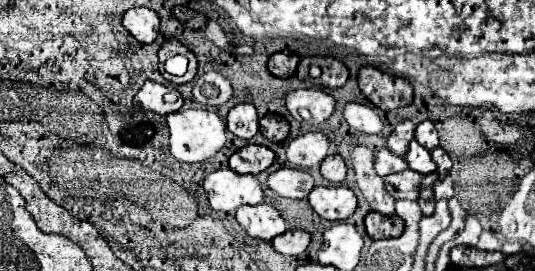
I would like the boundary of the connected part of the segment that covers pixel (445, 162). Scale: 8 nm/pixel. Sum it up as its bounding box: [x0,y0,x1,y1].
[431,147,451,177]

